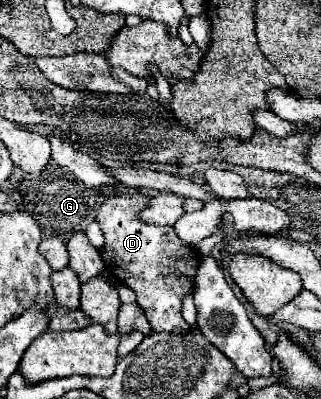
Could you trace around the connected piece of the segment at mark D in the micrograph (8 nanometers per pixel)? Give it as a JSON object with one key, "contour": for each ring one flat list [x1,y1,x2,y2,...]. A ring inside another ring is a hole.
{"contour":[[135,193,109,197,101,205,97,213,97,223,105,235,101,257,111,275,135,291,137,303,145,311,155,333,187,333,189,325,181,317,181,301,185,293,193,291,199,259,195,251,181,245,173,227,157,227,139,219,147,203,149,197]]}

